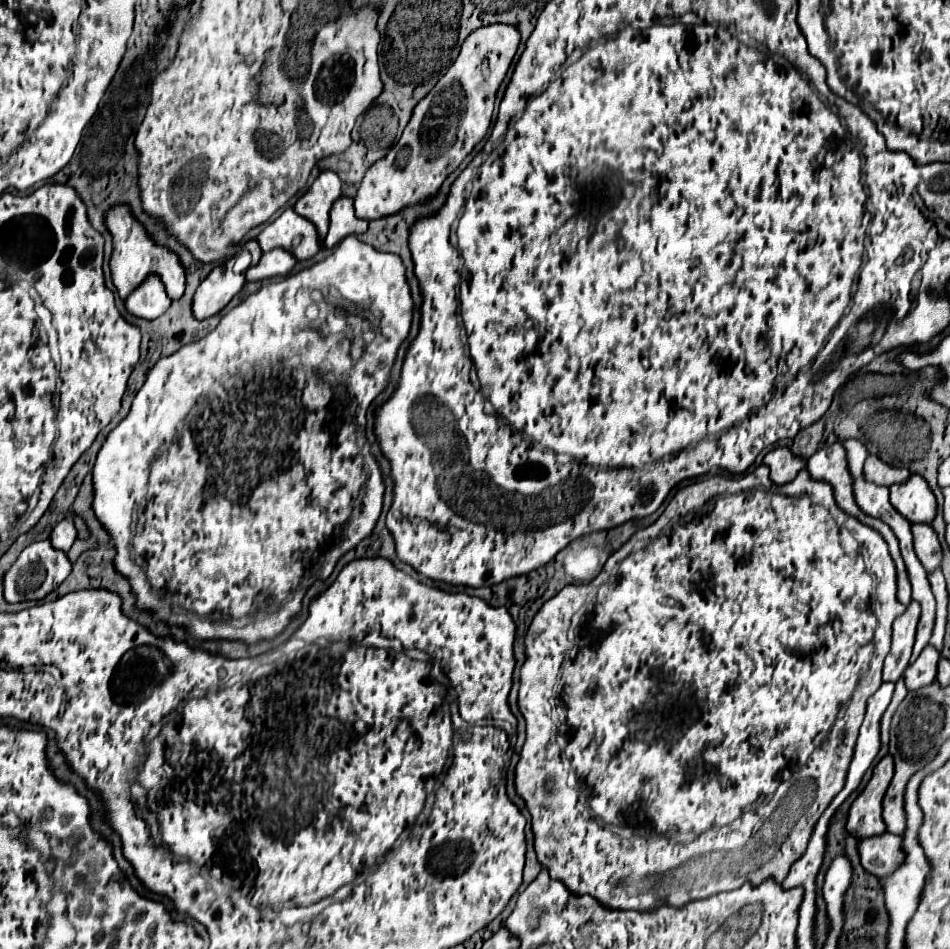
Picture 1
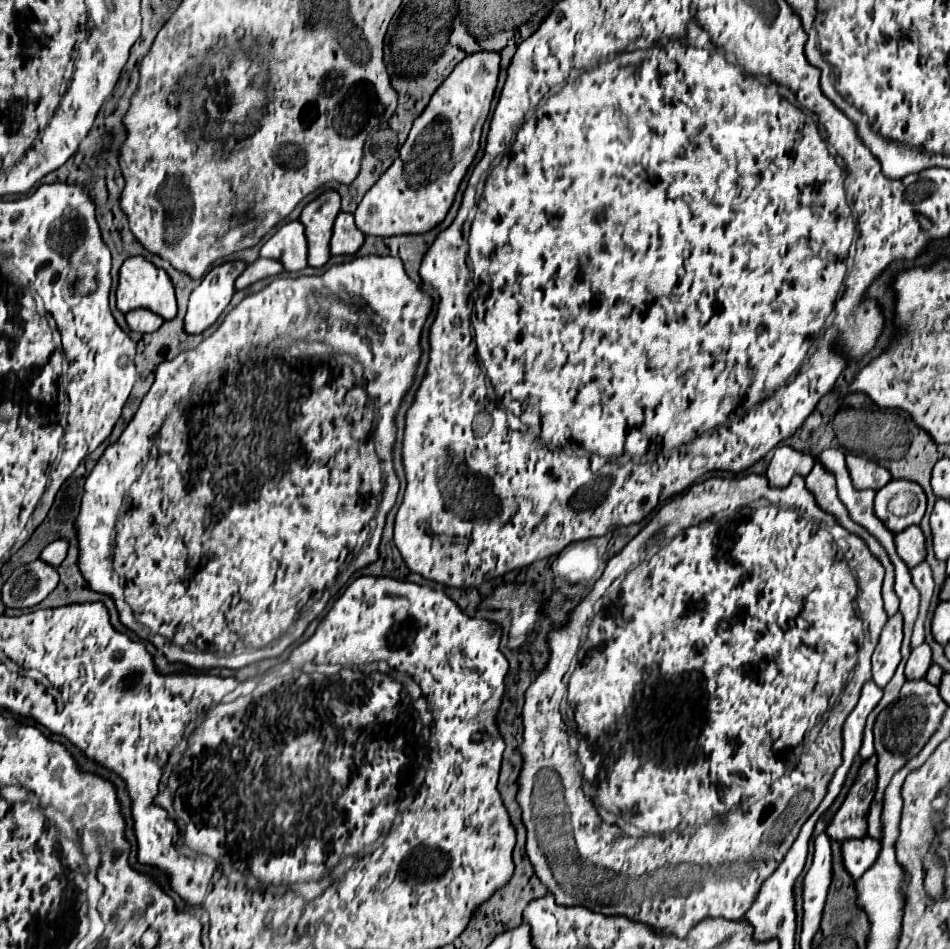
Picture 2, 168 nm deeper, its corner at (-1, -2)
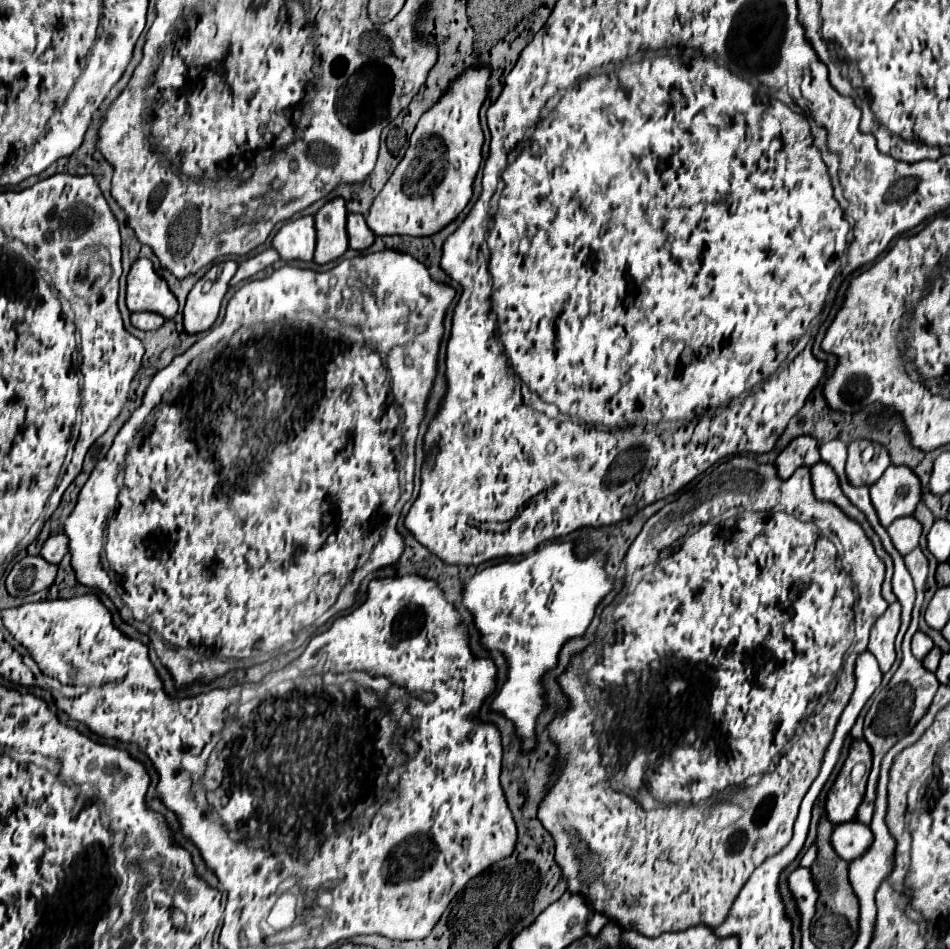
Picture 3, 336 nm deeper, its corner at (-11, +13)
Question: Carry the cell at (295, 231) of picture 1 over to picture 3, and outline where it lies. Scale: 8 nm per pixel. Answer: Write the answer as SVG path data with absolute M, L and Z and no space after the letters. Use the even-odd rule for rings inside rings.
M313 216L289 220L273 236L273 248L283 260L313 260L315 226Z

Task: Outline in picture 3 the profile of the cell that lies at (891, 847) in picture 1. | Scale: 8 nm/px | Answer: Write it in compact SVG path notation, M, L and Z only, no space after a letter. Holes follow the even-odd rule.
M843 822L843 824L835 826L831 842L833 842L835 852L845 862L853 862L865 854L865 850L873 842L873 832L867 824Z

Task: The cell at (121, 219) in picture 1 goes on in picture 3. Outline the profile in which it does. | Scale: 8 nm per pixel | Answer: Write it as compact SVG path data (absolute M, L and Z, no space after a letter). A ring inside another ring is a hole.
M137 258L127 276L127 308L131 312L159 312L173 318L179 310L177 296L157 274L149 258Z

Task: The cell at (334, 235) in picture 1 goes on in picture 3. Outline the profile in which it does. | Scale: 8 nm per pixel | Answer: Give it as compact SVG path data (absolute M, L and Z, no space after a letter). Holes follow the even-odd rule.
M353 212L347 216L347 236L349 236L349 248L353 250L365 250L375 240L371 228L365 222L365 216Z

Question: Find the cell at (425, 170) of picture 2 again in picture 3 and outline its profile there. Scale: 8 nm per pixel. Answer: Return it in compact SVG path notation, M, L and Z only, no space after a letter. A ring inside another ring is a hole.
M491 66L465 68L447 86L443 96L419 120L409 148L395 172L377 194L367 214L369 228L377 234L431 236L455 220L473 194L473 180L481 166L483 130L479 110L489 94Z

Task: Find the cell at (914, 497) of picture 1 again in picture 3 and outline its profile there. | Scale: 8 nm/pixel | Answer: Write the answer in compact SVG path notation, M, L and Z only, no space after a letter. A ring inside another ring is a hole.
M889 466L885 474L871 486L871 502L877 510L877 516L883 526L889 526L901 516L911 516L921 502L921 480L907 466Z

